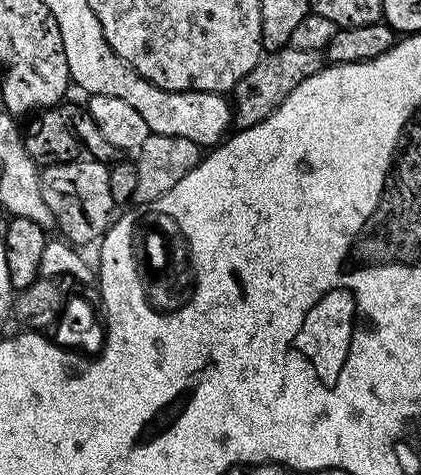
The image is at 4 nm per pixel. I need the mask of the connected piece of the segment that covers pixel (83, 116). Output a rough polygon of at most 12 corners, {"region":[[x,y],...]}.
{"region":[[83,104],[51,105],[23,138],[40,167],[81,158],[111,162]]}

